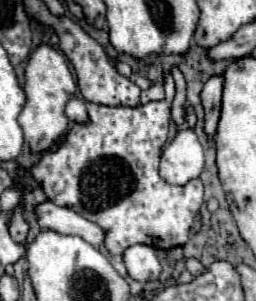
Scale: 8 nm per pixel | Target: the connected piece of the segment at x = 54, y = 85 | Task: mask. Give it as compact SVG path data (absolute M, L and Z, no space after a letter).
M38 44L34 52L30 54L30 60L26 64L26 82L24 82L24 92L26 92L26 104L20 112L20 126L24 130L24 136L30 144L32 152L44 152L48 150L58 138L68 130L68 118L64 114L66 100L76 92L74 78L68 70L68 62L62 54L58 54L52 46L48 44Z

